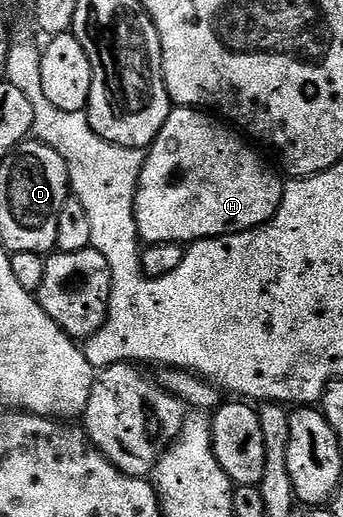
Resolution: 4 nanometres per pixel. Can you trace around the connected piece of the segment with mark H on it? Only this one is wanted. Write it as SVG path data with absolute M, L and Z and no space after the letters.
M193 106L174 107L163 130L159 130L155 142L149 145L145 165L137 183L133 211L137 235L146 245L188 246L199 240L249 232L252 228L263 226L279 210L285 184L277 177L278 169L272 163L269 165L256 152L258 149L242 139L232 127L226 126L220 119L217 121L212 118L217 119L208 111L198 110Z

